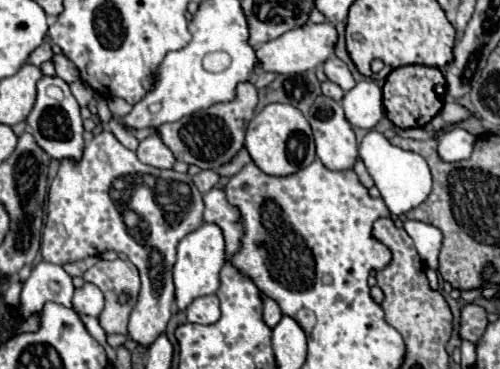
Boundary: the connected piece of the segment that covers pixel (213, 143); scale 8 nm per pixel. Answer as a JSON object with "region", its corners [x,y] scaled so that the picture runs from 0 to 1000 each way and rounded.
{"region":[[[480,222],[472,233],[472,266],[460,276],[428,282],[412,298],[396,298],[384,314],[368,314],[356,331],[316,341],[320,379],[344,407],[352,434],[368,434],[372,444],[388,444],[404,461],[436,455],[456,444],[476,407],[488,396],[488,358],[492,358],[492,320],[488,309],[504,309],[516,282],[512,233],[504,222]]]}

